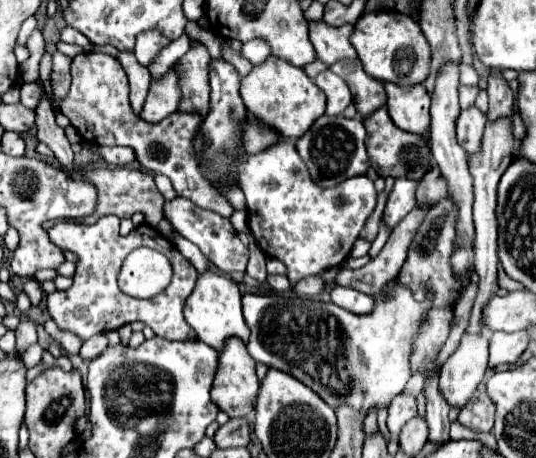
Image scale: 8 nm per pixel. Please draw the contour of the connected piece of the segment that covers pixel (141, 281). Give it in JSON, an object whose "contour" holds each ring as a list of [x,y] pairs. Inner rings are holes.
{"contour":[[[138,248],[124,260],[118,275],[118,285],[126,295],[158,295],[172,279],[172,267],[160,252]]]}

